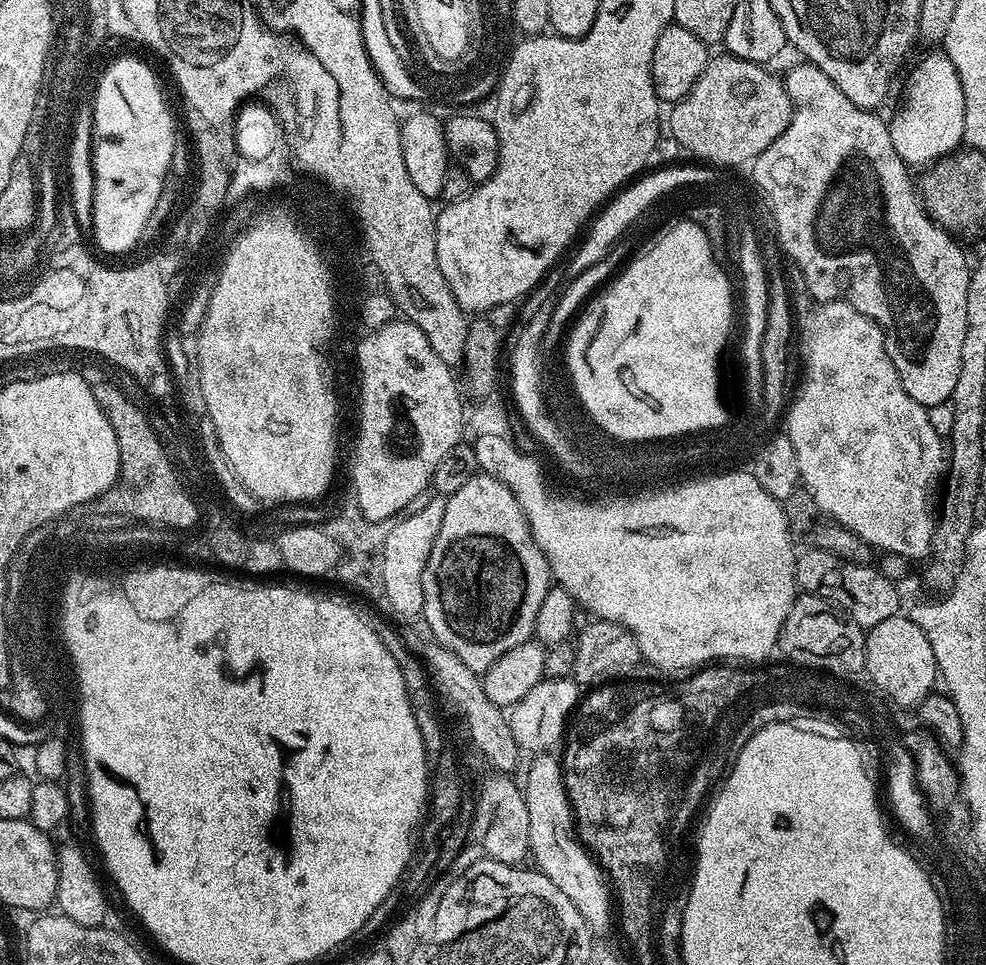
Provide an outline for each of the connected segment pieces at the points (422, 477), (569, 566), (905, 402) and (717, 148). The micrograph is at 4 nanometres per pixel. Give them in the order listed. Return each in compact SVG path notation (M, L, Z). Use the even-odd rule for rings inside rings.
M405 318L393 319L392 323L378 328L376 331L369 331L356 345L356 364L360 367L360 437L354 440L354 447L357 450L357 458L351 466L350 476L352 484L356 487L355 507L368 520L392 520L399 517L405 511L411 500L416 500L432 483L432 476L438 470L442 458L450 454L450 450L456 444L461 443L463 424L466 417L466 408L460 405L460 392L456 389L456 380L452 377L453 369L444 364L431 349L430 342L416 324Z
M484 435L474 445L477 465L487 475L509 485L518 502L518 506L528 519L532 537L542 554L548 559L548 567L555 583L565 588L581 609L584 608L597 620L609 620L620 624L636 640L641 657L648 660L656 668L664 672L680 672L683 668L696 670L713 662L752 662L748 660L764 660L778 648L780 631L790 614L792 604L796 601L796 557L792 552L792 544L784 540L784 512L777 501L769 498L760 488L748 488L748 480L707 480L706 486L689 486L676 488L675 494L651 496L650 502L621 502L609 508L592 508L590 504L576 504L568 497L558 498L548 495L538 483L538 473L530 459L520 453L519 447L509 437Z
M822 300L811 305L804 313L798 316L798 360L804 363L804 381L800 384L800 389L791 397L786 408L788 416L788 428L786 434L794 446L794 454L798 454L798 470L800 471L800 483L803 491L808 491L807 499L815 504L821 512L830 520L835 520L837 524L846 526L858 538L862 538L866 543L872 545L873 549L881 553L893 552L902 554L909 558L921 556L927 557L932 550L932 529L934 518L928 514L928 487L932 484L932 479L945 467L946 464L946 444L936 433L936 428L932 425L929 409L922 407L902 386L898 378L898 370L894 370L894 362L890 362L890 354L884 345L884 331L875 320L869 316L863 316L854 306L850 306L847 300Z
M721 54L721 56L713 55L709 59L708 65L702 70L702 74L698 78L698 82L694 82L694 86L690 90L690 94L685 100L673 103L671 105L672 113L667 113L666 116L666 128L672 131L672 136L685 148L688 152L693 152L700 160L706 160L712 166L730 166L726 164L744 164L755 161L756 157L762 154L762 150L766 150L766 146L770 146L774 142L774 138L778 138L782 134L782 130L786 130L786 126L792 120L792 113L794 111L792 107L792 100L788 96L788 91L784 88L784 81L778 75L775 76L772 72L767 72L769 69L762 64L755 64L749 60L743 60L737 56L730 56L727 54Z

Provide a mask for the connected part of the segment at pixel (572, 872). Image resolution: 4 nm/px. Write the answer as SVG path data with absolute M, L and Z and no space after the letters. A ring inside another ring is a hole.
M532 764L528 768L528 775L522 779L522 791L526 802L526 814L530 814L530 834L528 835L528 850L531 859L536 859L535 867L582 914L582 918L589 926L597 929L604 928L608 919L614 916L614 900L610 895L610 884L606 879L599 863L590 855L587 848L576 835L576 822L572 815L572 804L568 800L568 791L564 785L564 769L556 767L554 774L550 774L544 764Z

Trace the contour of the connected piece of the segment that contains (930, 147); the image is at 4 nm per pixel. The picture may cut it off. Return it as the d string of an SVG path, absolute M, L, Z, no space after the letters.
M932 50L929 56L924 56L912 68L908 76L908 85L904 88L904 101L900 109L893 114L888 124L890 142L894 142L894 150L898 150L898 158L902 158L905 164L931 165L942 156L947 156L961 147L964 140L964 95L962 94L962 82L954 70L954 66L948 61L943 51Z

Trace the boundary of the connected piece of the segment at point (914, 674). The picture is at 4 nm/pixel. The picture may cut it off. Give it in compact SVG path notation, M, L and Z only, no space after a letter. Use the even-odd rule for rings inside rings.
M897 614L886 618L886 622L878 622L878 626L867 629L866 639L864 641L864 666L863 671L868 672L868 676L872 679L871 687L877 692L885 694L892 693L895 701L901 701L902 706L913 707L919 705L938 684L938 673L936 663L934 662L934 650L930 650L930 641L926 639L926 634L922 634L920 627L907 615Z

